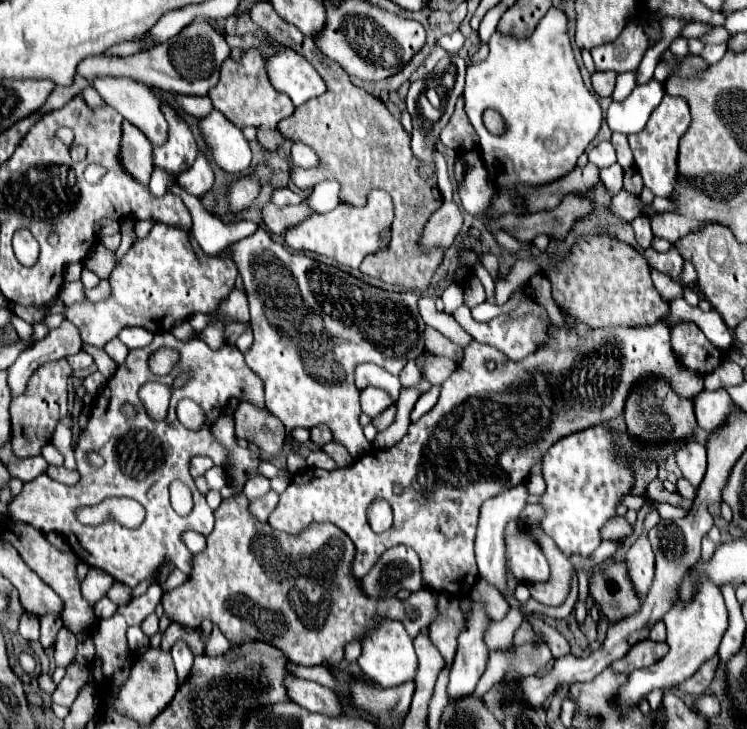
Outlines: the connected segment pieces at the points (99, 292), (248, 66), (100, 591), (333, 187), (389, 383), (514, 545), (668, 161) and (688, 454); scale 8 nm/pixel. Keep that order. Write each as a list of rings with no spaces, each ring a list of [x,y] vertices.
[[[107,279],[101,280],[98,286],[93,289],[86,289],[85,295],[91,302],[104,300],[111,293],[111,286]]]
[[[261,48],[243,50],[243,56],[239,60],[227,58],[221,64],[221,76],[219,76],[217,86],[211,88],[207,96],[211,98],[213,108],[219,110],[237,128],[245,128],[245,126],[257,128],[259,144],[265,150],[275,152],[283,144],[283,136],[279,134],[277,124],[283,118],[291,116],[295,112],[295,106],[287,94],[283,94],[271,86],[265,62],[267,62],[267,56],[263,56]]]
[[[91,568],[87,578],[81,584],[81,594],[91,606],[95,606],[95,602],[107,594],[107,590],[113,582],[115,580],[107,572],[101,572],[99,568]]]
[[[336,181],[318,184],[308,197],[308,204],[316,213],[326,213],[339,205],[340,186]]]
[[[359,364],[355,368],[355,386],[357,390],[363,390],[367,386],[373,388],[381,388],[385,392],[389,392],[395,400],[399,398],[399,378],[397,376],[389,376],[389,372],[385,372],[383,368],[375,366],[375,364]]]
[[[523,530],[507,538],[509,548],[509,568],[517,580],[523,582],[547,582],[549,564],[537,546],[537,542]]]
[[[665,94],[661,104],[653,110],[647,126],[639,134],[629,136],[629,146],[635,156],[635,168],[643,178],[643,186],[649,188],[655,196],[673,198],[675,184],[677,184],[677,152],[679,152],[679,138],[687,132],[691,124],[689,106],[683,98],[675,98]]]
[[[689,438],[683,442],[681,448],[675,450],[675,458],[677,458],[677,466],[683,472],[683,476],[693,486],[699,486],[705,476],[705,446]]]

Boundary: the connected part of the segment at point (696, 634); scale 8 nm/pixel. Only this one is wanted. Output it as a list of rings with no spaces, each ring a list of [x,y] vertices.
[[[699,576],[697,590],[691,596],[691,600],[677,602],[663,616],[663,622],[667,626],[669,652],[657,664],[653,664],[649,668],[635,670],[633,674],[629,674],[627,682],[623,684],[623,688],[619,692],[619,698],[615,700],[619,710],[627,710],[631,706],[637,706],[639,700],[645,698],[651,690],[675,688],[681,682],[685,682],[687,678],[691,678],[717,652],[719,642],[721,642],[721,638],[727,630],[727,624],[729,624],[729,612],[727,612],[727,606],[723,602],[723,596],[717,590],[717,586],[707,576]]]

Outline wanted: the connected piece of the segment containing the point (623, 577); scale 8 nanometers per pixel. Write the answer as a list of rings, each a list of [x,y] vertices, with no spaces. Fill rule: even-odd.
[[[625,564],[611,568],[593,568],[589,572],[589,580],[591,596],[599,604],[609,624],[619,622],[641,608],[641,600],[633,592],[631,580],[625,572]]]

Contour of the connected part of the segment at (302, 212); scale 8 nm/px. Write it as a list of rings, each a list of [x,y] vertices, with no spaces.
[[[305,200],[299,206],[285,206],[285,208],[267,204],[267,206],[263,206],[261,212],[263,212],[263,222],[265,222],[267,230],[273,234],[279,234],[279,236],[285,234],[287,226],[299,224],[303,218],[311,216],[311,210],[307,208]]]

